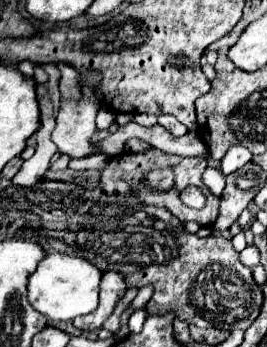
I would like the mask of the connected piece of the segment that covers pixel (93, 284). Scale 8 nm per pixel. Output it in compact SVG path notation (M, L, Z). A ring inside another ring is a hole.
M53 253L47 255L35 273L29 277L29 301L31 305L43 313L49 319L55 321L71 321L79 315L87 315L97 307L97 295L99 295L99 281L101 281L101 271L95 269L89 261L73 255L61 255Z

